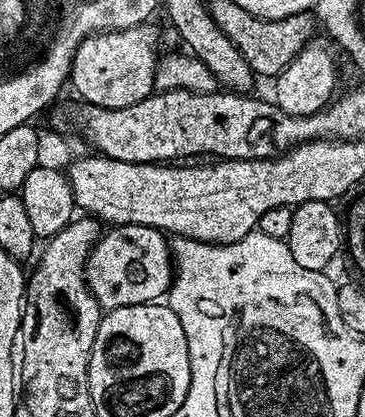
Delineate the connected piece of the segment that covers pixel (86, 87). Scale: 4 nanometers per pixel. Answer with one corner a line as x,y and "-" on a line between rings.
148,22
116,32
96,32
95,35
83,39
71,58
69,77
70,87
75,87
76,94
83,102
90,102
96,108
120,108
133,102
141,102
152,95
155,88
155,66
161,55
159,32
153,25
154,23

